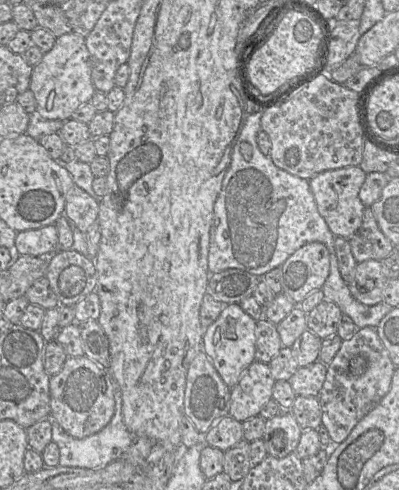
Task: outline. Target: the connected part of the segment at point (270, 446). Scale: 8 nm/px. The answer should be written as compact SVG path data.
M284 410L265 422L262 439L268 455L283 458L295 452L303 429L289 410Z

